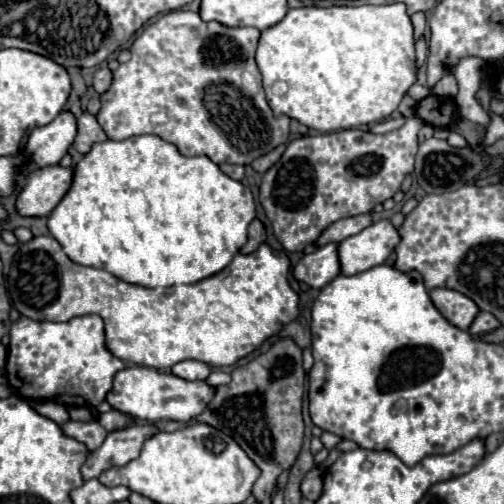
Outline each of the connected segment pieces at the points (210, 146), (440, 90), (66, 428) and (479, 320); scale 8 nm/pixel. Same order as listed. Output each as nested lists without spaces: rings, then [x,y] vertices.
[[[175,10],[149,24],[131,44],[131,60],[113,72],[113,84],[101,98],[97,120],[111,140],[125,140],[139,134],[155,134],[179,148],[183,156],[207,156],[221,164],[251,164],[255,158],[289,142],[289,118],[275,118],[261,86],[261,72],[255,64],[259,40],[257,28],[227,28],[219,22],[203,22],[197,12]]]
[[[445,74],[433,88],[431,88],[435,94],[441,94],[441,96],[455,96],[457,94],[457,80],[453,74]]]
[[[69,420],[69,422],[61,424],[61,430],[65,436],[83,442],[89,452],[99,448],[103,444],[103,440],[107,438],[107,430],[97,420],[89,420],[89,422]]]
[[[479,312],[479,316],[475,316],[475,320],[473,320],[471,328],[469,328],[469,334],[479,336],[479,334],[491,332],[491,330],[495,330],[499,326],[501,326],[501,322],[495,316],[491,316],[491,312]]]

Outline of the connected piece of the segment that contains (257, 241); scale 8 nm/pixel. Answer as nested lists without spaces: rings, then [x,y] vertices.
[[[255,218],[255,220],[251,222],[251,226],[249,226],[249,240],[247,240],[247,244],[241,248],[241,254],[251,254],[251,252],[255,252],[263,242],[265,242],[265,228],[263,228],[261,220]]]

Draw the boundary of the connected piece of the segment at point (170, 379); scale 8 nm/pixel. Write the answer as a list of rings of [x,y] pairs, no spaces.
[[[129,364],[123,370],[115,374],[113,388],[107,392],[107,402],[113,410],[119,410],[129,416],[137,416],[143,420],[177,420],[177,422],[189,422],[191,418],[199,416],[207,408],[207,402],[211,400],[215,388],[205,382],[187,382],[183,378],[177,378],[173,374],[163,374],[155,368]]]

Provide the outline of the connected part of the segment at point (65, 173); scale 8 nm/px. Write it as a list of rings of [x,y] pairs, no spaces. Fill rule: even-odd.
[[[47,166],[27,174],[27,184],[15,200],[15,208],[21,216],[43,218],[61,202],[65,192],[71,186],[73,172],[71,168]]]

